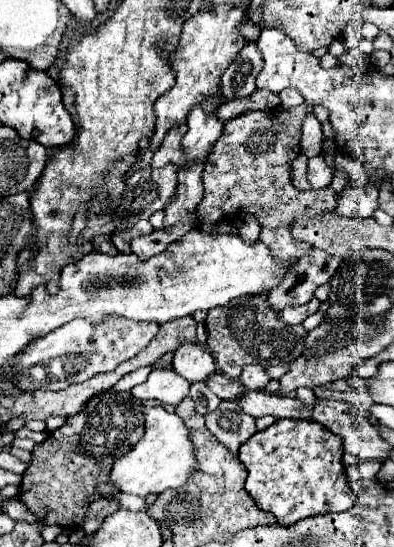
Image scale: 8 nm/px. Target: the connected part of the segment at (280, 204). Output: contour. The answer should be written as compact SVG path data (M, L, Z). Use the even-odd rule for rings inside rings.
M306 104L296 108L254 110L230 118L224 124L222 136L212 144L204 168L204 198L198 204L200 222L218 222L232 214L254 214L262 226L262 240L280 260L298 260L310 252L310 246L290 236L288 224L296 216L326 212L336 208L336 194L332 188L296 190L290 180L292 160L302 154L300 130L308 110Z

